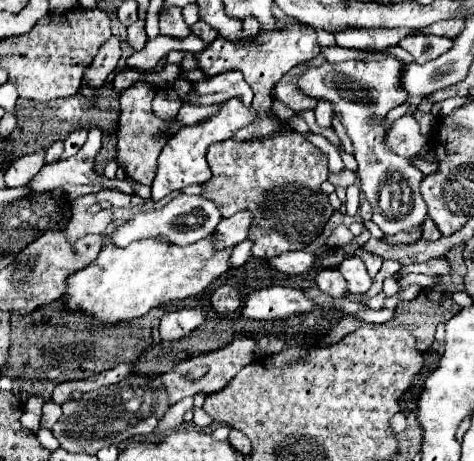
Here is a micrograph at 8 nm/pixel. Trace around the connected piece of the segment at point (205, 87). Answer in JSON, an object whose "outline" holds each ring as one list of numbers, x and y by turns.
{"outline":[[238,70,196,82,194,94,188,96,186,100,190,104,214,104,214,102,226,102,230,98,238,98,242,100,244,106,252,106,252,90,244,82,242,74,238,74]]}

